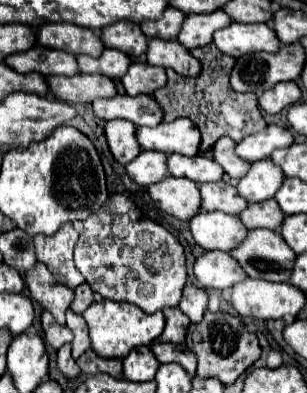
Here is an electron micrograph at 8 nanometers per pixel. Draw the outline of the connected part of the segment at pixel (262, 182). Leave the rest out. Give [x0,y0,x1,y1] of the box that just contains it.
[236,159,284,203]

